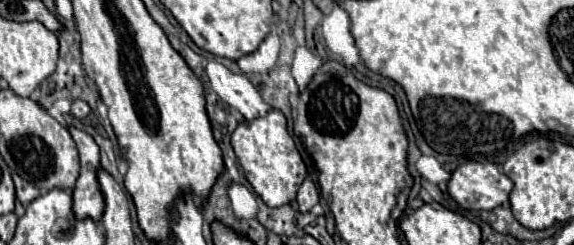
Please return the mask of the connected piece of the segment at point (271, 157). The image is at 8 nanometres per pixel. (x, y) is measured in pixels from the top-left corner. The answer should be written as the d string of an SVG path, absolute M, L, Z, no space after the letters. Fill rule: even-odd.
M271 109L267 115L255 121L243 121L231 135L231 145L243 167L247 181L253 191L265 201L267 207L283 207L293 203L297 191L307 175L307 167L295 147L293 137L287 131L285 115L277 109Z

